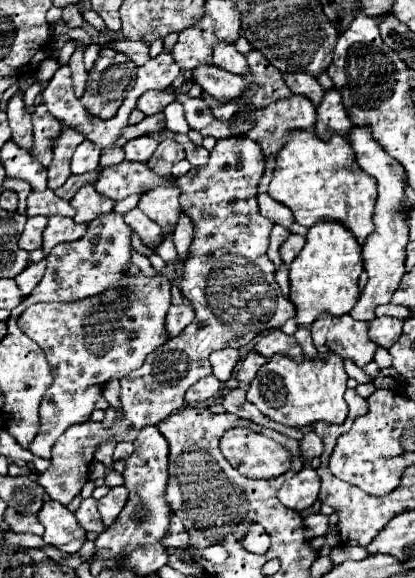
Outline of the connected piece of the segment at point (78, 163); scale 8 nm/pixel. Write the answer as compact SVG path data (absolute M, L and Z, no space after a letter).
M83 140L71 160L71 172L73 174L87 174L99 168L99 158L101 158L101 148L89 140Z

